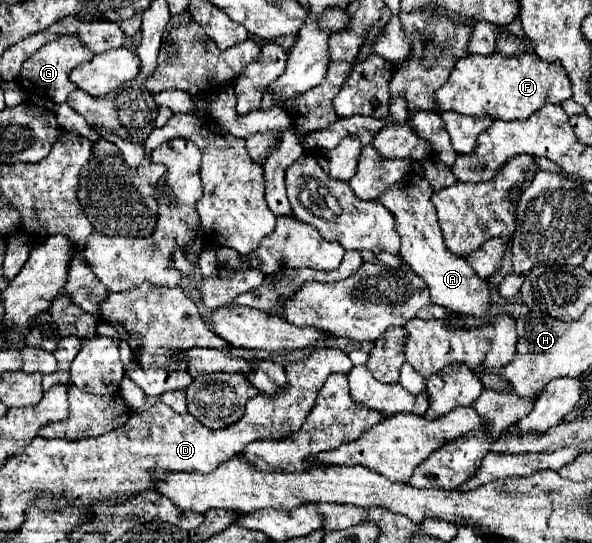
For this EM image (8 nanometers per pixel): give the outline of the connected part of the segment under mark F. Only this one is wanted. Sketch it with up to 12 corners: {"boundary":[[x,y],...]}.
{"boundary":[[533,50],[457,60],[439,112],[525,120],[561,104],[561,62]]}

